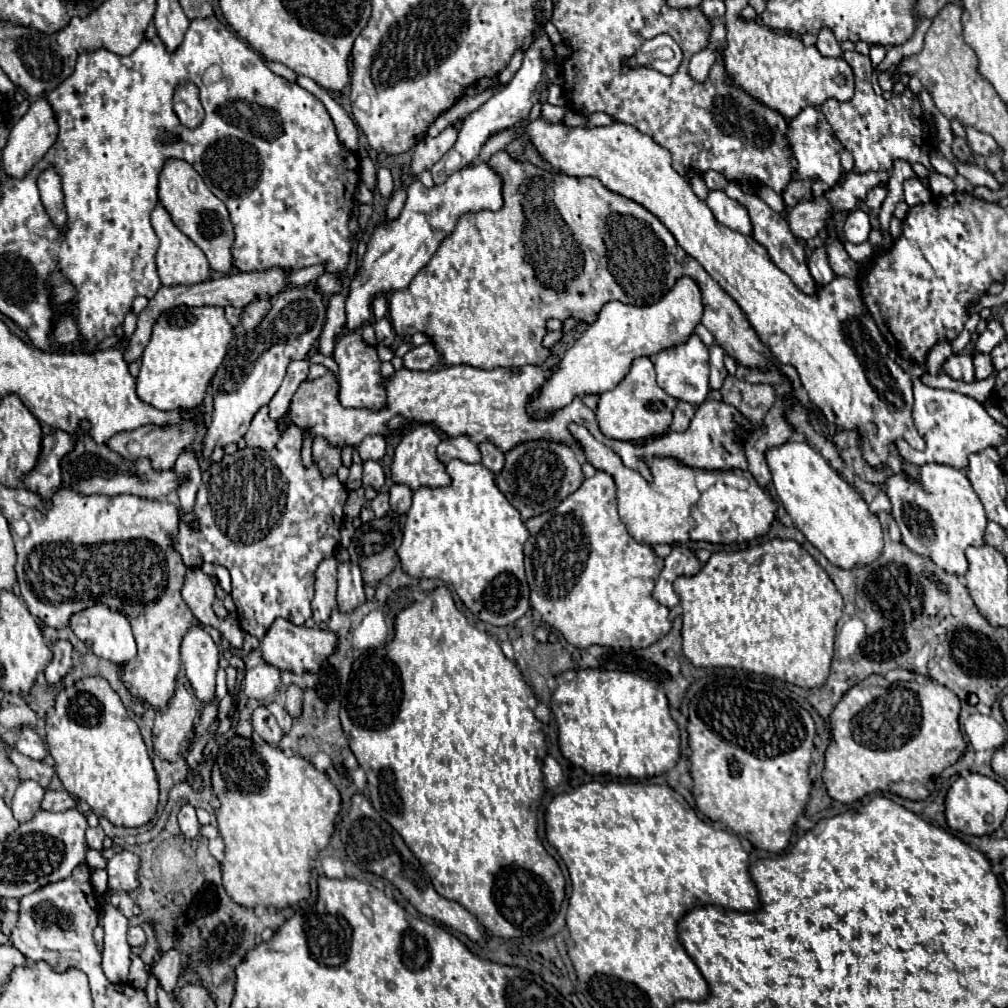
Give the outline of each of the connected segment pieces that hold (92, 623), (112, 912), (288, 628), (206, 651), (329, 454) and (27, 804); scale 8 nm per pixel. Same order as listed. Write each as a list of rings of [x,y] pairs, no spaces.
[[[94,606],[74,614],[70,618],[70,628],[96,656],[114,664],[128,662],[136,654],[136,642],[126,616],[106,606]]]
[[[100,902],[104,908],[104,948],[102,948],[102,970],[112,984],[128,980],[130,968],[130,944],[126,940],[128,918],[114,908],[110,902]]]
[[[278,618],[272,628],[266,632],[266,636],[260,640],[260,652],[262,658],[278,666],[284,672],[294,672],[294,674],[314,674],[320,670],[322,662],[334,654],[338,648],[338,634],[332,630],[320,630],[320,628],[306,628],[306,626],[296,626],[284,618]]]
[[[192,628],[180,646],[180,658],[186,678],[202,704],[214,700],[216,672],[218,672],[218,648],[202,628]]]
[[[314,438],[312,458],[314,458],[318,470],[322,472],[322,476],[332,476],[342,466],[342,462],[340,462],[340,450],[332,448],[326,442],[326,438]]]
[[[22,782],[12,800],[12,812],[18,822],[28,822],[40,810],[44,790],[36,782]]]

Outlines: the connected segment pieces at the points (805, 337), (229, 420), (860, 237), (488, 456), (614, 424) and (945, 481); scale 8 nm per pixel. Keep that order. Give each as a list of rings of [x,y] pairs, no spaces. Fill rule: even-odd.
[[[538,116],[534,122],[528,122],[528,124],[524,126],[524,132],[526,132],[528,140],[532,142],[532,146],[538,150],[538,154],[540,154],[550,166],[554,166],[556,170],[560,170],[560,172],[564,172],[564,174],[568,174],[568,176],[578,176],[578,178],[580,178],[580,176],[594,176],[594,178],[598,178],[608,190],[612,190],[612,192],[616,192],[616,194],[622,194],[622,196],[626,196],[626,198],[632,198],[634,202],[638,202],[638,204],[642,204],[646,210],[650,210],[650,212],[674,234],[676,242],[678,242],[694,260],[698,260],[698,264],[710,274],[710,278],[716,280],[716,282],[720,284],[720,288],[722,288],[728,296],[732,296],[732,298],[738,302],[738,306],[746,312],[750,324],[752,324],[754,330],[758,332],[760,340],[770,348],[770,352],[776,356],[776,360],[778,360],[780,364],[792,364],[792,366],[798,370],[800,380],[802,380],[802,386],[806,388],[806,392],[808,392],[808,396],[810,396],[810,402],[824,414],[824,418],[826,418],[828,422],[832,422],[832,424],[844,428],[844,430],[854,430],[854,428],[862,430],[862,438],[860,438],[862,454],[864,454],[864,458],[866,458],[866,462],[868,462],[870,466],[880,466],[880,464],[884,464],[884,462],[888,460],[888,456],[896,456],[898,460],[902,460],[900,454],[898,454],[898,450],[894,450],[894,446],[892,446],[892,442],[894,442],[896,438],[904,438],[912,448],[918,448],[918,450],[924,448],[922,436],[918,434],[918,430],[914,428],[914,422],[912,422],[912,402],[914,402],[914,398],[912,398],[912,382],[914,382],[914,378],[920,378],[920,376],[926,372],[926,364],[920,366],[918,362],[912,362],[912,364],[908,364],[908,368],[904,370],[900,364],[896,364],[894,360],[890,360],[890,356],[888,356],[888,354],[890,354],[890,346],[888,346],[886,340],[882,338],[882,334],[880,334],[876,322],[872,320],[872,316],[866,312],[864,302],[862,302],[862,296],[860,296],[860,286],[858,286],[858,282],[856,282],[854,278],[836,276],[830,284],[826,284],[826,286],[822,288],[822,294],[818,294],[818,298],[810,298],[808,294],[802,294],[802,292],[794,286],[794,282],[790,280],[790,276],[788,276],[786,272],[782,272],[782,270],[770,260],[770,256],[768,256],[768,252],[766,252],[764,246],[760,246],[752,236],[744,236],[744,234],[740,234],[740,232],[734,232],[734,230],[722,226],[722,224],[714,218],[714,214],[710,212],[710,208],[706,206],[706,202],[702,202],[702,200],[692,192],[692,188],[690,188],[690,184],[686,182],[686,178],[682,178],[682,176],[670,166],[670,152],[668,152],[664,146],[656,144],[650,136],[642,134],[642,132],[634,126],[630,126],[630,124],[614,122],[612,126],[600,126],[600,128],[590,128],[590,126],[570,128],[570,126],[566,126],[564,122],[546,122],[542,116]]]
[[[308,284],[302,288],[292,286],[278,294],[278,298],[272,304],[272,310],[266,314],[266,318],[254,332],[236,336],[230,342],[224,362],[210,380],[214,410],[212,422],[208,424],[206,436],[202,440],[202,458],[210,458],[216,446],[224,448],[244,438],[254,414],[270,402],[270,398],[282,384],[288,364],[292,360],[306,358],[306,354],[310,352],[312,344],[322,332],[324,316],[324,294],[316,288],[316,284]]]
[[[854,210],[848,214],[844,224],[844,240],[852,244],[862,244],[868,240],[870,234],[870,220],[868,214],[862,210]]]
[[[490,442],[478,444],[478,450],[480,450],[480,454],[482,454],[480,464],[482,464],[484,468],[488,468],[492,474],[498,474],[498,472],[502,470],[502,466],[504,466],[504,454],[502,454],[494,444],[490,444]]]
[[[642,356],[636,358],[636,364],[630,366],[630,372],[614,390],[600,394],[596,418],[604,436],[614,440],[630,440],[632,444],[646,444],[668,432],[672,424],[672,410],[676,408],[676,404],[678,400],[668,396],[656,384],[656,372],[650,358]]]
[[[924,464],[918,468],[916,480],[906,474],[894,474],[884,482],[884,492],[890,498],[892,504],[892,516],[900,526],[902,532],[902,542],[914,552],[920,554],[928,560],[932,560],[938,568],[946,572],[956,572],[956,574],[966,574],[968,562],[964,556],[964,550],[968,546],[982,546],[984,544],[984,530],[986,530],[986,514],[982,510],[982,504],[978,502],[978,496],[974,490],[970,490],[970,482],[966,482],[966,474],[946,466],[946,464]]]

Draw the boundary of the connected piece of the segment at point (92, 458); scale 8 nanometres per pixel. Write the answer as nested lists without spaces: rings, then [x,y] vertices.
[[[80,436],[80,442],[74,444],[74,450],[60,460],[60,468],[62,468],[62,484],[80,496],[132,494],[140,498],[162,498],[180,486],[174,470],[152,468],[150,458],[126,460],[114,450],[110,450],[106,444],[96,444],[90,436]]]

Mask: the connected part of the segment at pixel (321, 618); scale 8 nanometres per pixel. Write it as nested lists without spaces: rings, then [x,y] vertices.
[[[336,558],[322,560],[316,570],[316,594],[312,598],[312,618],[316,624],[326,624],[336,608],[336,570]]]

